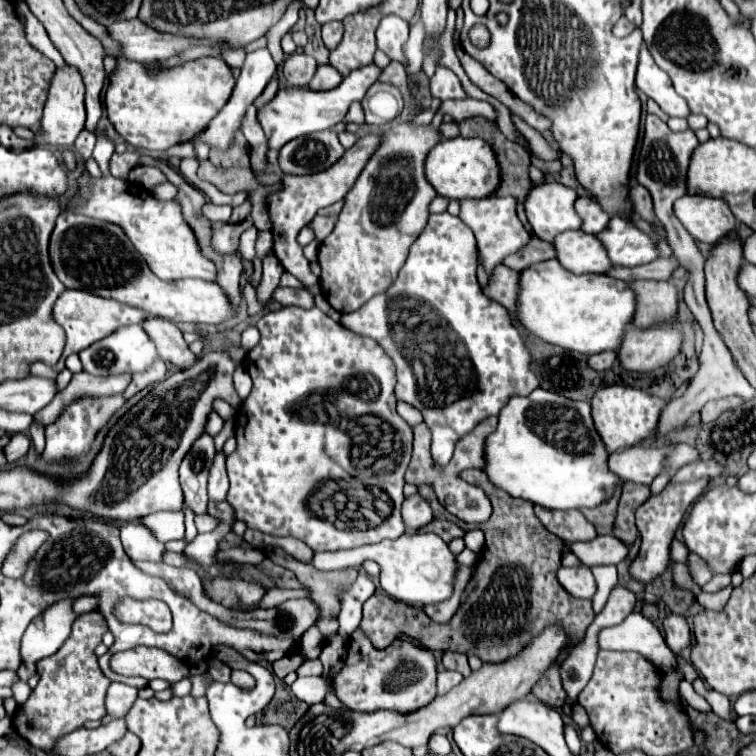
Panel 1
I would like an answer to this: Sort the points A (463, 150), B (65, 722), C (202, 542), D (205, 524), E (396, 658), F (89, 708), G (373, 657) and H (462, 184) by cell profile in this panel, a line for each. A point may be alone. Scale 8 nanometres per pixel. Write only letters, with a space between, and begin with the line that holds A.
A H
B F
C
D
E G

